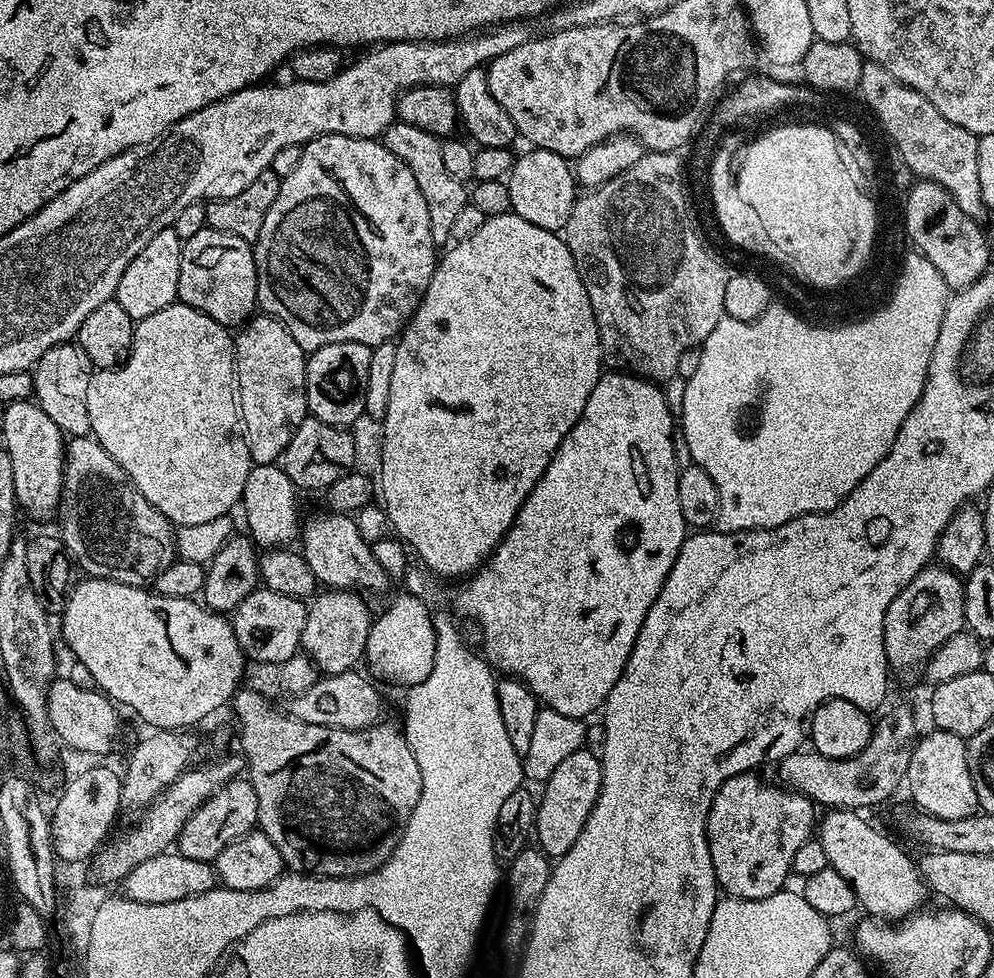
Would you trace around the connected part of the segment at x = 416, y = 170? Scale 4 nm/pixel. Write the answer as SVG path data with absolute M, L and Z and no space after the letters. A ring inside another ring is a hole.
M397 119L383 134L382 142L390 154L402 158L406 166L410 166L410 174L418 181L418 190L422 190L422 198L426 198L426 210L430 210L430 234L437 246L444 246L452 240L454 222L462 206L470 203L470 188L465 181L454 178L446 171L442 159L441 137L421 130L418 126L410 126L410 122Z

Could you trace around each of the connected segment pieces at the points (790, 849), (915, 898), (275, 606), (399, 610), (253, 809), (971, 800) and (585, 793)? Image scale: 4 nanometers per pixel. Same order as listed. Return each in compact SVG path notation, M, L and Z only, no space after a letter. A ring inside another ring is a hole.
M755 771L739 772L734 778L724 780L718 794L714 794L708 815L710 862L714 866L716 882L721 893L734 899L768 898L781 891L792 872L795 852L802 842L813 839L818 824L818 808L809 796L775 783L767 784L756 776L759 775Z
M828 810L823 813L818 824L818 839L822 850L826 850L828 867L836 870L850 884L856 895L857 905L861 909L864 907L866 910L864 912L869 917L875 917L883 922L904 921L912 913L917 913L925 907L926 885L917 861L911 860L904 853L902 845L895 844L886 833L879 832L874 825L867 824L860 816L863 815L856 810Z
M263 586L247 596L231 613L232 629L238 638L238 646L249 661L279 666L286 658L301 651L302 630L306 630L308 604L301 597L290 594L278 594Z
M402 592L380 615L373 619L370 634L367 635L365 663L369 675L378 682L390 682L409 689L426 680L434 666L436 657L436 631L432 612L421 597Z
M246 778L226 782L205 804L198 806L188 818L177 836L174 848L186 858L215 861L216 856L238 838L253 831L258 824L258 800L254 788Z
M932 730L929 736L921 735L916 741L916 749L910 758L910 770L906 789L912 795L911 803L922 812L928 812L938 818L966 818L977 811L978 805L974 794L974 782L968 769L968 746L965 737L949 732Z
M583 746L567 755L548 780L543 781L544 793L539 793L536 805L534 840L540 851L549 858L562 857L566 850L570 850L570 846L574 846L578 834L582 834L582 826L586 826L586 818L590 818L590 810L594 810L594 802L598 802L602 766L599 755L587 750Z

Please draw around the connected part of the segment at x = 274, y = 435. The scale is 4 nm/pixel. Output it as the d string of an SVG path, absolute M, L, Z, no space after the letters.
M256 314L235 333L234 367L244 441L253 465L276 464L294 430L309 415L306 398L306 353L272 316Z

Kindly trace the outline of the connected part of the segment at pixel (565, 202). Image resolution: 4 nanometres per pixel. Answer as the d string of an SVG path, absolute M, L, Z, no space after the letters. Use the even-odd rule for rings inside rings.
M532 148L515 157L512 170L506 177L510 190L510 206L526 222L542 226L542 230L559 233L570 222L570 214L576 205L578 185L573 165L567 159L545 148Z

